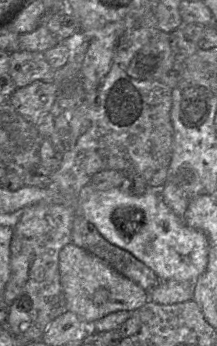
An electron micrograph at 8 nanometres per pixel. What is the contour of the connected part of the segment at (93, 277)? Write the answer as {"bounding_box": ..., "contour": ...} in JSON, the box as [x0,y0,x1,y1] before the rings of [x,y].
{"bounding_box":[59,243,149,326],"contour":[[[73,243],[61,249],[59,271],[67,309],[78,315],[88,326],[110,313],[137,311],[149,302],[148,291],[117,272],[102,259]]]}

